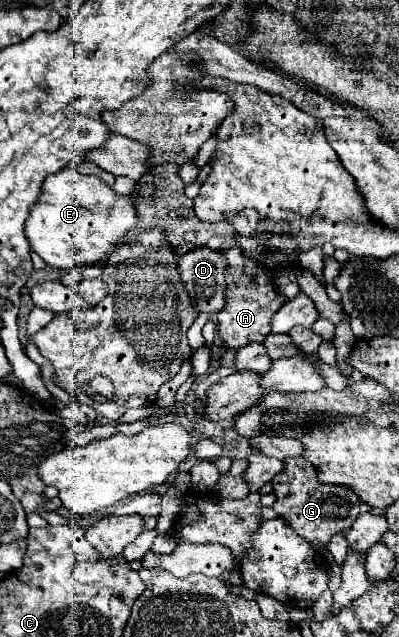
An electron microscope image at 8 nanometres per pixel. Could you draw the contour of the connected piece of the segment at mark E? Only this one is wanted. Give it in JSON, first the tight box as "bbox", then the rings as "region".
{"bbox":[25,168,139,268],"region":[[[63,168],[47,176],[39,200],[31,206],[25,236],[31,252],[37,252],[53,268],[81,268],[101,260],[117,240],[139,222],[131,198],[117,196],[101,178],[83,176]]]}

